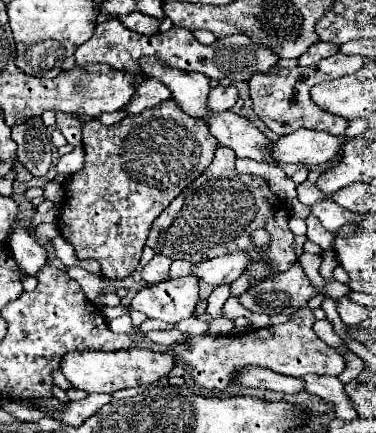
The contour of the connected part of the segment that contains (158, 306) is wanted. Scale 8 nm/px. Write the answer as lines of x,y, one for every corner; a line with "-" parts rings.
192,275
156,283
138,291
130,305
150,319
176,323
192,317
198,301
198,283

